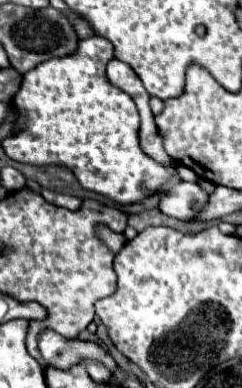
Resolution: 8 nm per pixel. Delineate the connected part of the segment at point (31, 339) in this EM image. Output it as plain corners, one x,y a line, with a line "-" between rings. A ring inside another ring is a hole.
48,317
45,320
39,321
39,320
32,320
30,321
27,336
26,336
26,348
40,364
43,366
43,368
47,367
47,362
43,360
37,345
37,338
39,335
39,332
41,332
40,329
43,329
43,327
48,327

